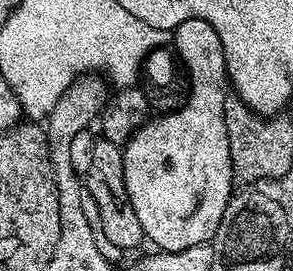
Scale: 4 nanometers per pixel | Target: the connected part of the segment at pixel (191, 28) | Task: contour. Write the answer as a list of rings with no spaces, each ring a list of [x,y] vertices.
[[[189,19],[175,26],[172,47],[188,72],[188,98],[185,105],[165,117],[154,117],[143,123],[122,147],[122,155],[126,159],[124,185],[128,189],[132,209],[136,209],[136,217],[140,217],[143,236],[149,242],[151,239],[158,251],[183,251],[192,249],[192,245],[210,243],[236,187],[232,157],[228,153],[228,131],[224,129],[224,101],[227,96],[224,90],[228,83],[220,33],[216,33],[208,21]]]

